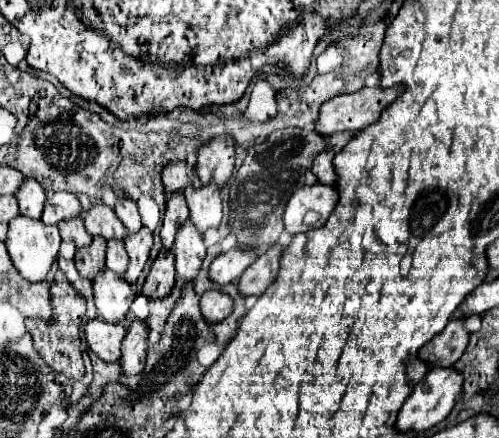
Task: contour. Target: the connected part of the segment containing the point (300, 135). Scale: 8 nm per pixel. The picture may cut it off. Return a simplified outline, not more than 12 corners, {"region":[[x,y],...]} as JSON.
{"region":[[282,128],[248,150],[230,186],[238,246],[284,232],[296,188],[318,182],[326,136]]}

